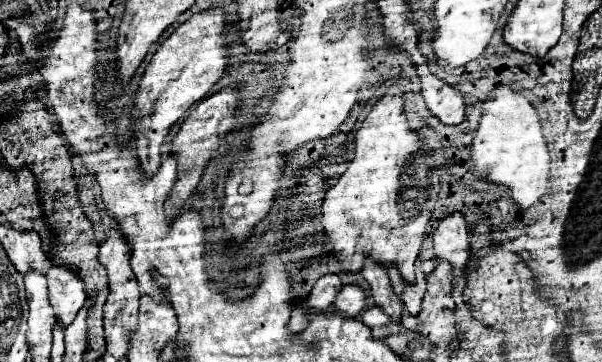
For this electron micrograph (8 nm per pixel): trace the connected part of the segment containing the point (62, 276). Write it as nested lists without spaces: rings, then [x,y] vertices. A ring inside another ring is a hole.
[[[52,266],[48,270],[48,290],[50,290],[50,304],[56,312],[56,318],[68,326],[80,306],[86,302],[86,292],[84,292],[84,282],[72,268],[60,268]]]

